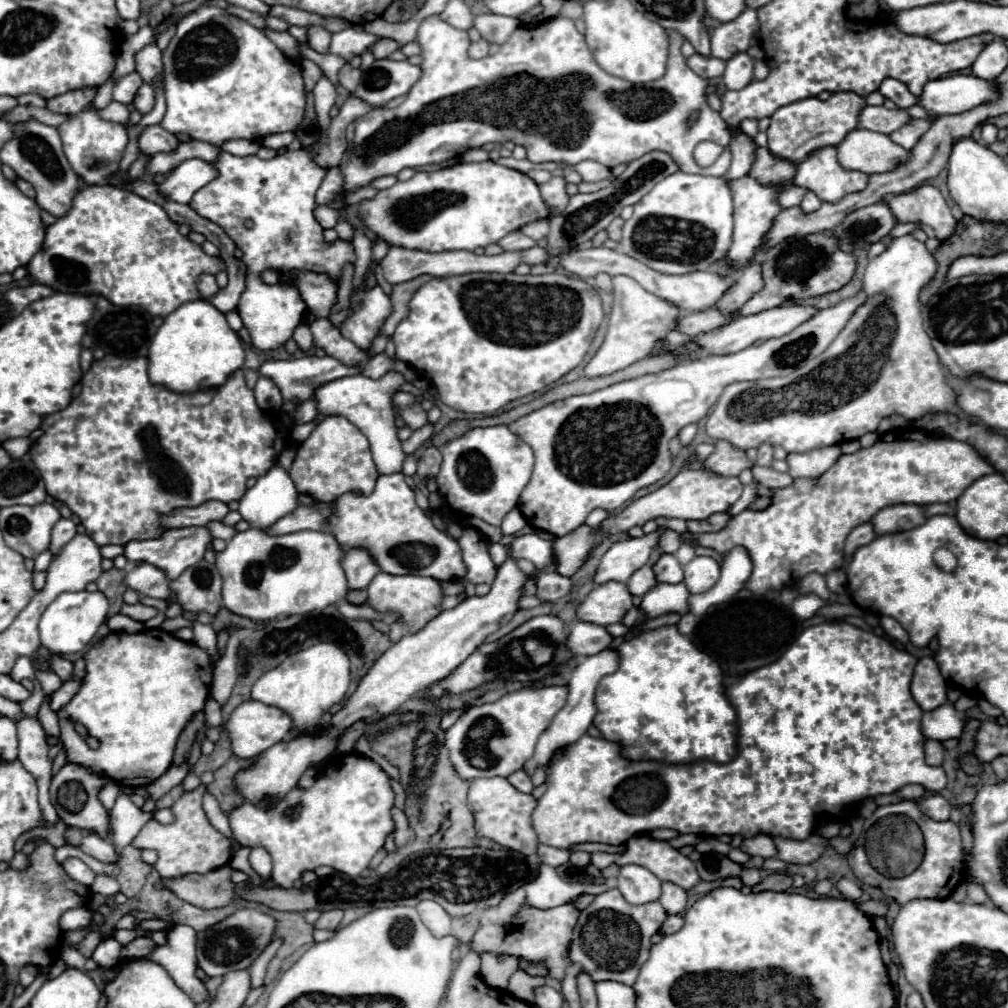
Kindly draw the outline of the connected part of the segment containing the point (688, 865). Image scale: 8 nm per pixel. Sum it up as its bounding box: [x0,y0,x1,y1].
[590,836,700,890]

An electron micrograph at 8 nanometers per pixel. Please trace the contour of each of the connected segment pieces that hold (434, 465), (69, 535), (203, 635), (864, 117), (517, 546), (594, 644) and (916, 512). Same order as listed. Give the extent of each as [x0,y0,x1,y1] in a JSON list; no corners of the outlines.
[[418,446,442,480],[50,518,76,556],[184,612,220,662],[858,106,912,134],[512,534,554,570],[566,622,614,656],[872,504,926,534]]

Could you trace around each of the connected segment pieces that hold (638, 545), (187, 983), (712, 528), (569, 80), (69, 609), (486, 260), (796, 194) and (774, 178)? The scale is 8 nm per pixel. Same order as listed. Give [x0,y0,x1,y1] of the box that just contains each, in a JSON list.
[[594,526,666,584],[150,924,208,1000],[688,512,730,534],[340,16,730,192],[38,590,108,654],[382,246,550,284],[778,186,806,208],[748,146,798,188]]

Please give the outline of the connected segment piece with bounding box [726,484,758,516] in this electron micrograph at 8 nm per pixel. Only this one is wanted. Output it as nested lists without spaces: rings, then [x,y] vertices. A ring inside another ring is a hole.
[[[748,484],[748,486],[744,486],[744,492],[742,492],[740,500],[738,500],[734,506],[730,506],[726,512],[728,512],[730,516],[740,514],[744,508],[748,508],[748,504],[750,504],[750,502],[754,502],[754,498],[756,498],[756,496],[758,496],[758,494],[756,494],[756,484]]]

